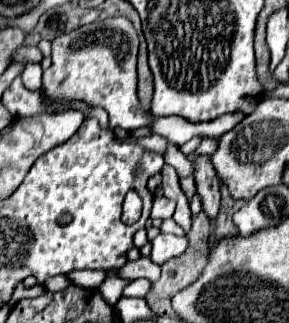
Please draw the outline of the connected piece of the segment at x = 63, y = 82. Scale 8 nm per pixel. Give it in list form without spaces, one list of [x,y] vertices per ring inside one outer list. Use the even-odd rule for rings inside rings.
[[[125,16],[97,20],[79,26],[67,34],[57,36],[51,42],[53,64],[43,72],[43,92],[49,98],[85,100],[93,106],[101,106],[109,112],[111,128],[121,126],[125,130],[141,128],[149,124],[149,114],[141,110],[137,100],[137,32]]]

